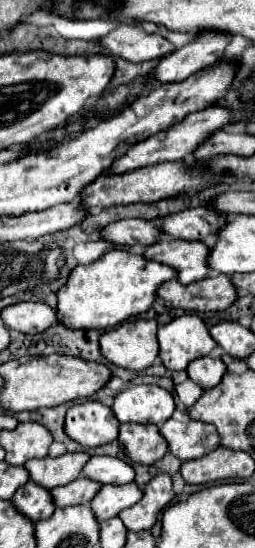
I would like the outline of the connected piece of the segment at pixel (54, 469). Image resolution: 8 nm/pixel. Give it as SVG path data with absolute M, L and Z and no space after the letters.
M75 452L75 454L63 454L57 458L41 458L41 460L31 460L27 462L25 470L29 472L29 478L47 488L53 490L55 486L65 486L79 478L89 454L85 452Z

